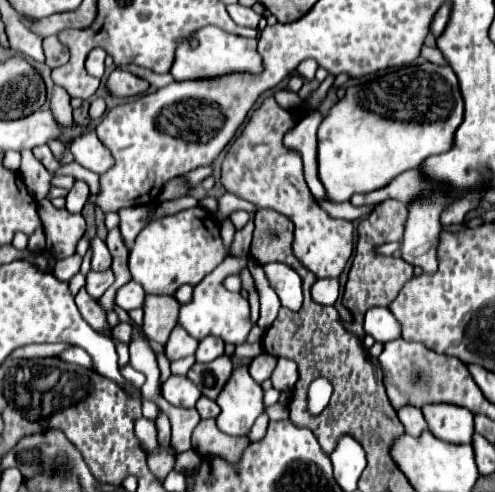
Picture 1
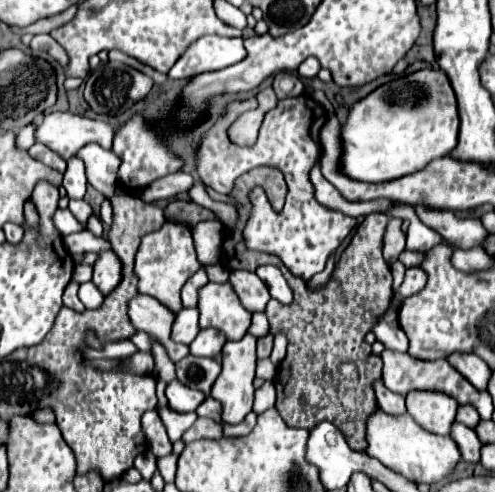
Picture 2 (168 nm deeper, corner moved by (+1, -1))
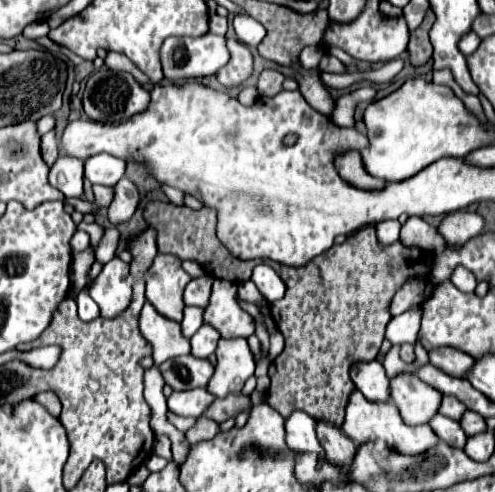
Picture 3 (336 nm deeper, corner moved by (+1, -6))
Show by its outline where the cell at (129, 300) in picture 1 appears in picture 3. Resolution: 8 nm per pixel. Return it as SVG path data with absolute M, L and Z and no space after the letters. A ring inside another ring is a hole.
M148 301L140 313L140 331L154 349L152 359L156 365L190 353L190 341L182 335L180 323L162 317Z

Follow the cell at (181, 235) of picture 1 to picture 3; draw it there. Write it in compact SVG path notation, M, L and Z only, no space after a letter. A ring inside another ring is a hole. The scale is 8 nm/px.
M158 253L146 273L146 299L160 315L180 323L184 309L182 291L190 279L192 277L182 271L176 255Z

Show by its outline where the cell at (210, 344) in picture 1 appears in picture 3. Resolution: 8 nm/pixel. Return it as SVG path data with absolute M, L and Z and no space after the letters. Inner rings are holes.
M204 323L198 329L198 333L190 339L192 341L192 355L194 357L200 357L200 359L210 357L216 351L218 339L220 339L220 333L214 327L210 327L208 323Z

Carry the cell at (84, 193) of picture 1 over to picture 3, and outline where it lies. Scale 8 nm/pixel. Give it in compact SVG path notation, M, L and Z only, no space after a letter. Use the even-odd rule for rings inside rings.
M60 155L54 161L54 167L50 167L50 185L60 189L64 197L80 197L82 195L82 177L84 177L84 165L80 159Z

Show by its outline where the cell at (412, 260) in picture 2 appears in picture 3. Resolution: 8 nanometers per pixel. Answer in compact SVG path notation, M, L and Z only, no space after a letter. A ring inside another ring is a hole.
M458 267L450 277L451 282L456 285L456 289L464 293L472 293L476 289L476 279L470 275L470 271Z

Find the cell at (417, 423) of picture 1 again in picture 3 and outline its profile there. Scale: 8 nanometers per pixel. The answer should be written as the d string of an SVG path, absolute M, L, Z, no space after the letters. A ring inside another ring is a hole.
M378 361L354 363L354 367L350 369L350 377L366 399L374 401L390 399L390 379L386 377L384 367Z

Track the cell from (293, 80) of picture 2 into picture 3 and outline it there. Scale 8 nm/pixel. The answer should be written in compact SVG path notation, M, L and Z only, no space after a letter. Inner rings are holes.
M264 69L260 73L260 79L258 79L258 91L260 95L266 95L266 97L272 97L274 93L282 91L282 81L284 81L284 75L276 69Z

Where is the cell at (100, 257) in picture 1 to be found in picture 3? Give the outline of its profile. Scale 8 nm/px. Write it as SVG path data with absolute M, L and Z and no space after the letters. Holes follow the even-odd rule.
M114 257L102 267L88 289L88 295L100 307L100 317L118 317L130 305L132 283L130 267L122 259Z

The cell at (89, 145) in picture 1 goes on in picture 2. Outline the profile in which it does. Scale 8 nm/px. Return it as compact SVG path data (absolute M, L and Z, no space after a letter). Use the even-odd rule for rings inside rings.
M86 144L82 150L78 150L76 158L80 158L86 164L86 178L88 182L106 198L114 194L116 186L116 172L120 166L120 158L98 144Z

